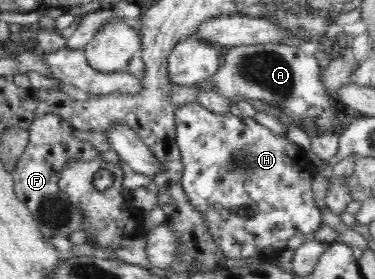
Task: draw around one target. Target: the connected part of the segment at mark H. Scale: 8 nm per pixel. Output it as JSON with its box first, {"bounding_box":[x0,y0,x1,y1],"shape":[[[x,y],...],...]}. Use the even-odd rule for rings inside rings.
{"bounding_box":[175,101,322,262],"shape":[[[188,101],[175,108],[175,126],[176,141],[185,165],[181,179],[183,190],[192,207],[205,217],[214,243],[226,258],[254,258],[261,262],[278,259],[291,237],[322,229],[321,209],[312,198],[314,167],[308,161],[306,151],[288,140],[288,136],[277,136],[252,117],[212,113],[198,101]]]}

